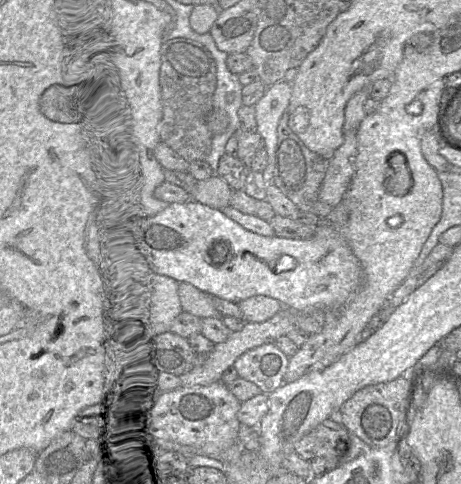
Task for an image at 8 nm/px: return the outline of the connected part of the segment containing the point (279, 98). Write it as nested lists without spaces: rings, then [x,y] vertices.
[[[279,81],[269,86],[264,96],[254,105],[257,132],[263,138],[268,154],[268,165],[263,172],[266,186],[273,184],[272,170],[277,144],[277,127],[287,110],[292,95],[292,84]]]

